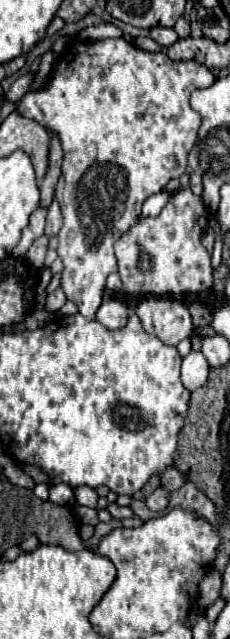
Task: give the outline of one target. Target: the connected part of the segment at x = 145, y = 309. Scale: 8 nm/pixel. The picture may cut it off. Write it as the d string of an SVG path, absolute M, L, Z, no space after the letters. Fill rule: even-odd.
M141 299L135 313L143 329L165 345L177 345L193 331L191 315L177 299Z

